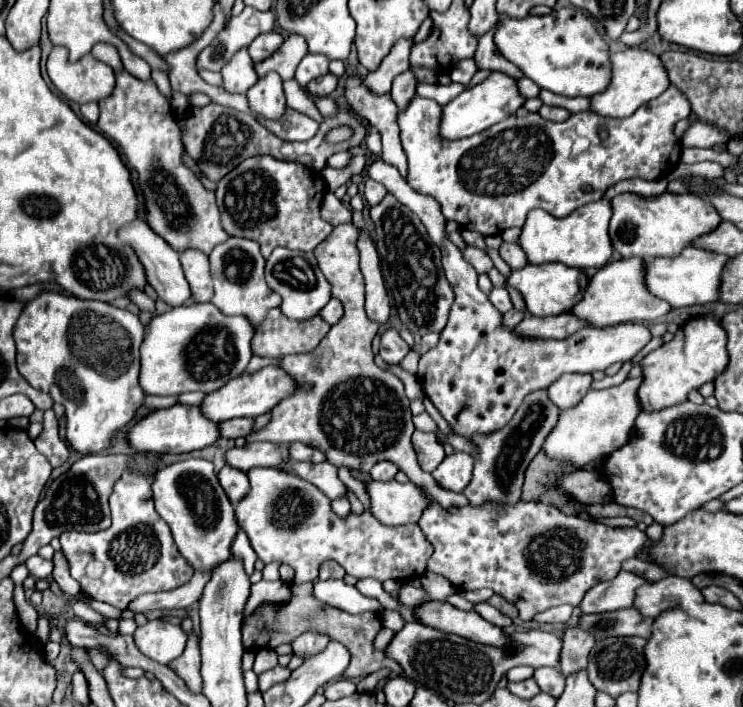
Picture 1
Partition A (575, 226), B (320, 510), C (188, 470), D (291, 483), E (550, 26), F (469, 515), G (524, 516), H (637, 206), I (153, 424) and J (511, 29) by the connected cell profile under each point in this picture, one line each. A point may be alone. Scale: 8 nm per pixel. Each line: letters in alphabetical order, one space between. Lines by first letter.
A
B D
C
E J
F G
H
I

